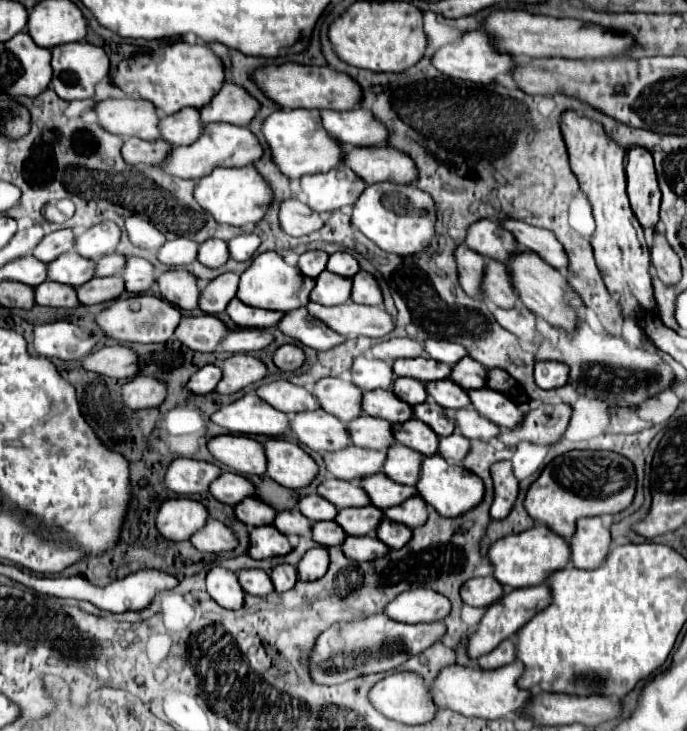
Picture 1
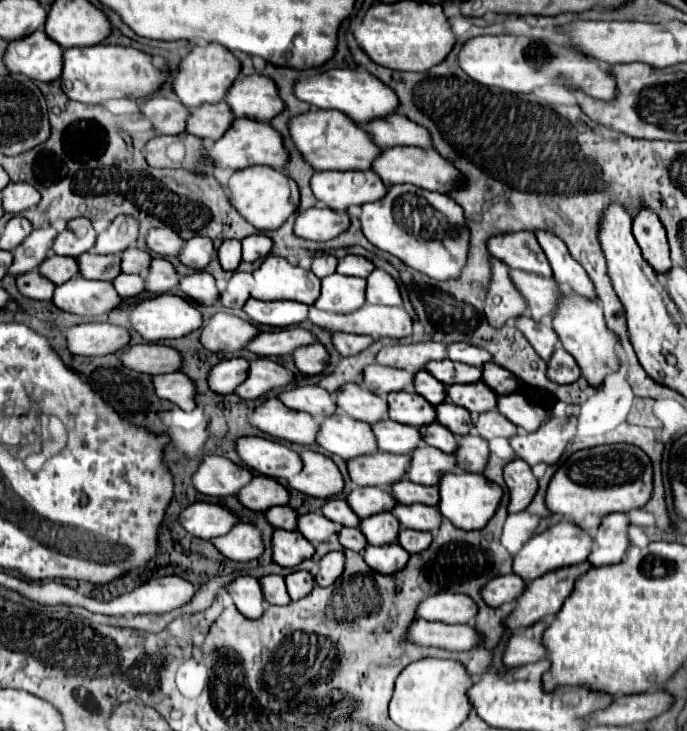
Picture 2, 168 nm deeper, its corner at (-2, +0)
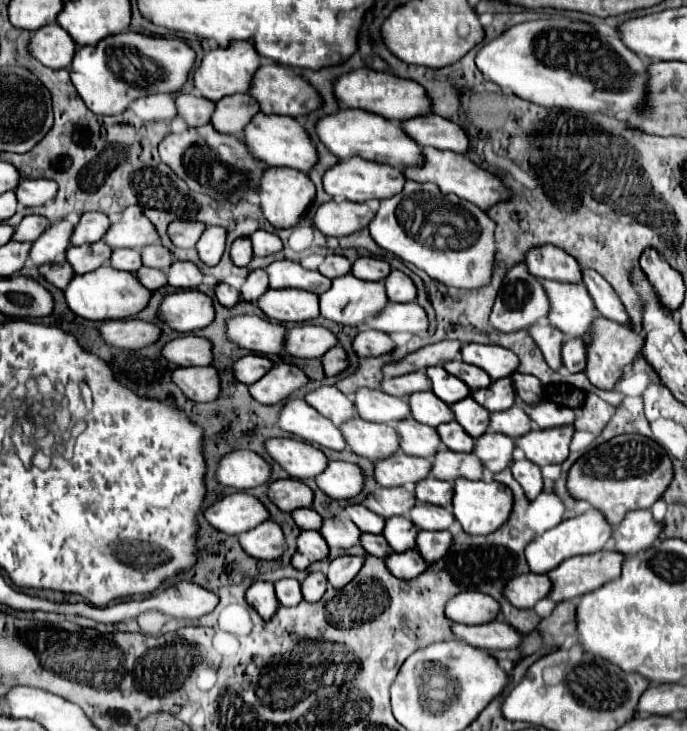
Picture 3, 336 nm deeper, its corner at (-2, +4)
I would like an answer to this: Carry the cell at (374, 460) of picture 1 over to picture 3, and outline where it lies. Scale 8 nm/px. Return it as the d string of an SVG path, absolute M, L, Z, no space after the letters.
M400 435L400 448L399 455L395 453L393 457L389 457L389 459L381 459L381 461L375 461L375 477L377 477L377 481L379 481L379 485L381 487L405 487L405 485L417 485L421 479L427 479L429 477L429 473L432 467L432 459L427 457L415 457L415 455L405 455L405 451L401 449L401 435Z

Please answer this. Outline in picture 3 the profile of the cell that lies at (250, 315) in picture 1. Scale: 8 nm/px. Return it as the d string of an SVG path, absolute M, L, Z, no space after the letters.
M269 289L257 305L269 319L279 323L303 323L319 317L319 297L311 291Z

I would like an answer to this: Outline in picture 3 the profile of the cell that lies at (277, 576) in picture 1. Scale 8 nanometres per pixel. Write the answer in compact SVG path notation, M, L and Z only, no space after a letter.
M309 573L307 579L301 583L301 589L303 589L303 597L305 601L319 601L325 591L327 591L327 577L323 573Z

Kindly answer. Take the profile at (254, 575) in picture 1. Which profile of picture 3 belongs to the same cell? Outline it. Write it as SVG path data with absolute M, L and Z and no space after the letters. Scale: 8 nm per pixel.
M281 579L275 583L275 593L277 593L277 599L281 605L285 607L293 607L293 605L299 605L303 601L303 595L301 595L301 583L297 579Z

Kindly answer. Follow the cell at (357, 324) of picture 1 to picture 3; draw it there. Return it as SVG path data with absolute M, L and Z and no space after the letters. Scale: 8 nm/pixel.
M411 301L411 303L387 303L387 307L371 321L363 325L363 329L377 329L383 333L397 333L397 331L409 331L409 333L421 333L429 329L429 319L425 309Z

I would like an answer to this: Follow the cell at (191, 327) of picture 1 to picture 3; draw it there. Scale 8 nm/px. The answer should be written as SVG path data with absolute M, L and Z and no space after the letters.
M235 315L227 321L227 337L239 347L263 353L279 355L285 349L285 327L271 323L257 315Z

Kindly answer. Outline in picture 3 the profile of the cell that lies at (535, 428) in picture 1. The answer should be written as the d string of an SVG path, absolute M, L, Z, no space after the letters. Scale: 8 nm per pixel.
M553 427L553 429L533 429L515 443L523 449L525 457L535 465L563 463L569 455L569 441L573 437L573 427Z

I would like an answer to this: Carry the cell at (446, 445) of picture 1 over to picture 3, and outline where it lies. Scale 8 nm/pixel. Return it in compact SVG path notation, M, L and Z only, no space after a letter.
M487 431L479 439L475 439L475 451L473 453L483 461L483 465L489 471L499 473L505 467L511 467L513 449L515 449L515 441L511 437L499 435L495 431Z

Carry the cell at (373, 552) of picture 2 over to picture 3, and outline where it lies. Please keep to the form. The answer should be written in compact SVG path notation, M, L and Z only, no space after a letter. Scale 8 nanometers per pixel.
M415 549L405 551L405 553L391 553L385 559L385 563L387 563L389 571L401 579L413 579L427 567L427 563L421 559L421 553Z

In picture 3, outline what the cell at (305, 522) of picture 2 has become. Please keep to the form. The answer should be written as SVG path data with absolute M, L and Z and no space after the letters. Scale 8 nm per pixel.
M347 515L325 519L319 533L325 537L331 549L351 549L359 545L361 539L361 531L357 531L357 525Z

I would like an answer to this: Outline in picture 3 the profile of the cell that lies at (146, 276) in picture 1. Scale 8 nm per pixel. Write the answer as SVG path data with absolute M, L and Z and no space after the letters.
M177 261L171 265L169 273L167 273L169 285L173 287L181 287L181 289L195 289L201 285L203 281L203 273L199 271L199 267L195 263L189 261Z

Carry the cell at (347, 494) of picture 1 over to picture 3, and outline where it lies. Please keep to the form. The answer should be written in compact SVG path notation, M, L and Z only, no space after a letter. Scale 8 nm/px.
M379 487L379 489L375 489L373 495L369 495L365 499L365 507L385 519L389 519L393 515L409 517L409 511L415 507L415 503L417 503L417 499L415 499L413 491L407 491L405 487L393 487L393 489Z

